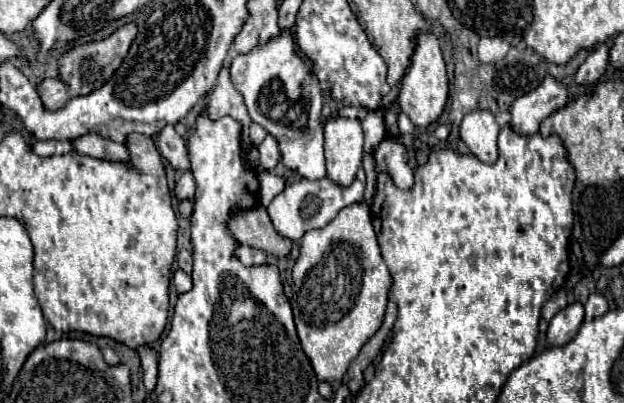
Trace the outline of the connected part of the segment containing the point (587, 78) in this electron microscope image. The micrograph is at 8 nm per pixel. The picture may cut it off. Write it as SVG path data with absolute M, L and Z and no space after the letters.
M600 47L594 53L588 55L588 59L580 65L580 69L576 71L576 83L578 85L592 85L600 79L600 75L604 73L608 65L608 49Z

